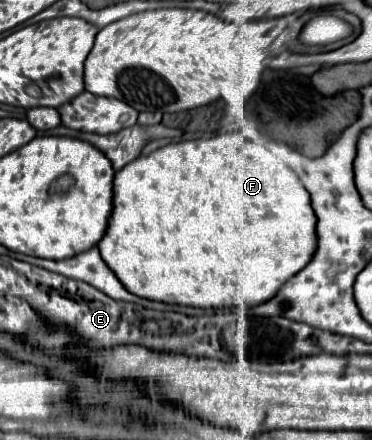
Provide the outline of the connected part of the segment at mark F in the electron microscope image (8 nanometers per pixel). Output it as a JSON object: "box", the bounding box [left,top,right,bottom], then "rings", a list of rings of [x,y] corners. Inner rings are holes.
{"box":[97,131,317,307],"rings":[[[239,131],[215,135],[211,139],[195,139],[195,141],[181,141],[165,145],[149,155],[141,155],[135,161],[127,163],[123,169],[115,173],[113,179],[113,211],[109,215],[109,225],[103,239],[97,243],[101,259],[107,267],[117,275],[123,287],[151,301],[163,303],[177,303],[177,305],[191,305],[191,307],[255,307],[259,303],[269,301],[275,293],[289,281],[295,273],[299,273],[315,253],[315,223],[317,217],[311,209],[309,193],[299,181],[299,177],[287,169],[283,161],[279,161],[273,153],[265,147],[247,141]]]}

